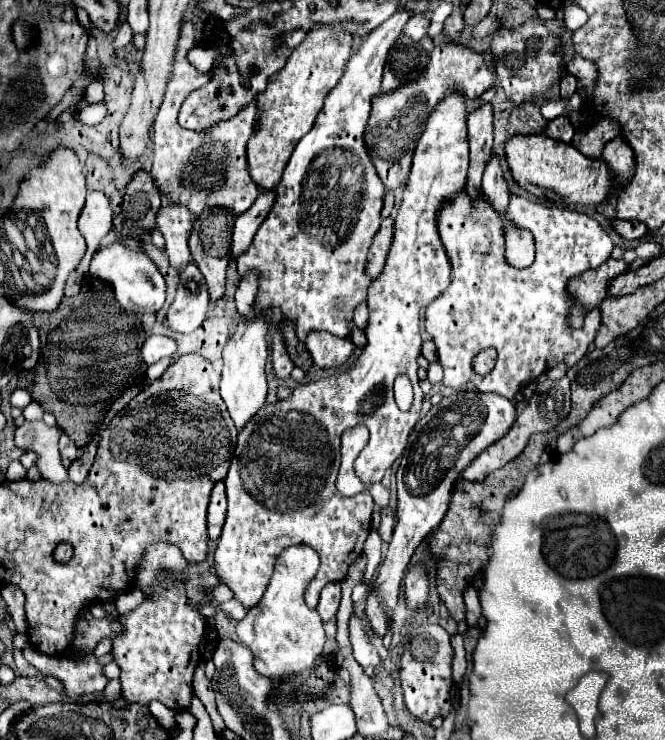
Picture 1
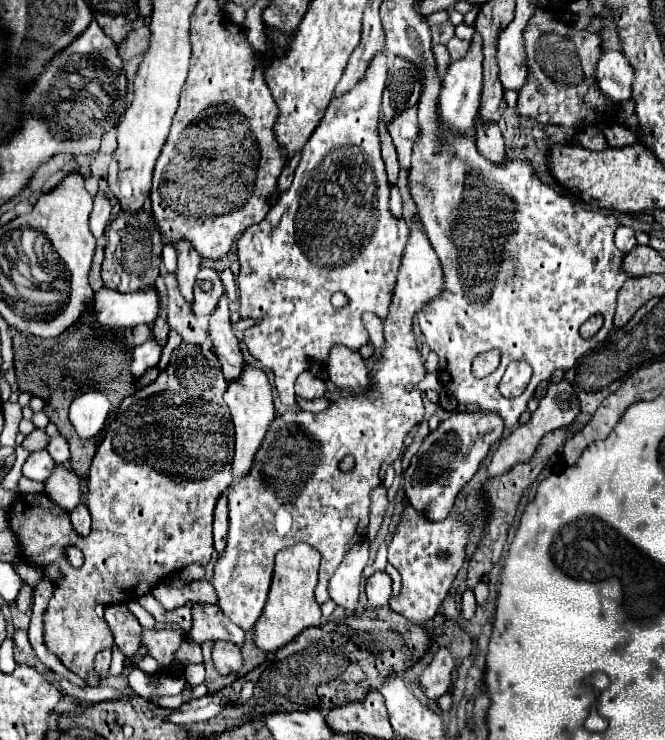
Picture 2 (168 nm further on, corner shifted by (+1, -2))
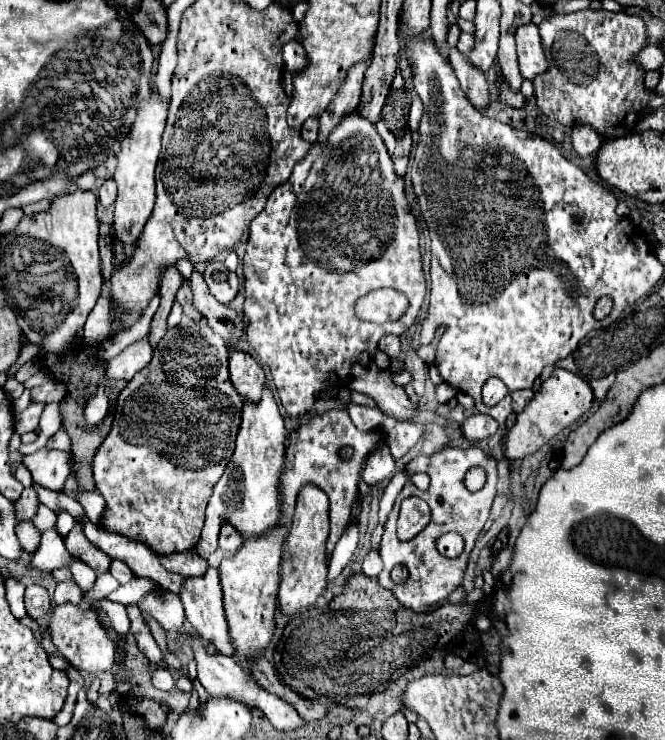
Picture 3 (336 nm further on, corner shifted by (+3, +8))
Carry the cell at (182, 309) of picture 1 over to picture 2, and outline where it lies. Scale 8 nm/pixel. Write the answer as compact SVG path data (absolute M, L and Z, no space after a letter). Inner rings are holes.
M201 267L195 279L193 287L193 315L209 315L215 309L215 303L219 301L219 295L223 295L223 283L219 279L219 271L213 267Z

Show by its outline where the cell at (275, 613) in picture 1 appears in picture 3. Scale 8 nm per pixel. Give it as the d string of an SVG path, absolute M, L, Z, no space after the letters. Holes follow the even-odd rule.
M303 485L297 503L295 503L295 515L293 525L285 541L285 549L289 549L289 563L281 563L281 583L279 583L279 607L285 615L295 615L303 609L309 609L317 597L327 589L327 567L329 557L325 551L329 537L329 497L317 487L317 485Z

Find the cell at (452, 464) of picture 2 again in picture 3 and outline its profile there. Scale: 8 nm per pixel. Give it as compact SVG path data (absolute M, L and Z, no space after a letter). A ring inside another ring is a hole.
M473 413L463 421L461 429L469 441L481 441L481 439L491 437L497 431L497 421L493 421L493 417L489 415Z

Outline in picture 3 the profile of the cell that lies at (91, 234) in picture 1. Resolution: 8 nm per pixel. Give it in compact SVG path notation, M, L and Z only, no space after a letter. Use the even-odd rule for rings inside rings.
M107 179L99 189L99 201L103 207L109 207L115 203L115 197L117 197L117 185L113 179Z

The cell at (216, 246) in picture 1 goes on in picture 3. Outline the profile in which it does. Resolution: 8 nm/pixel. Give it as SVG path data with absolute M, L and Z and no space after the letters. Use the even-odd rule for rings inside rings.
M237 351L229 357L229 373L237 393L253 403L259 403L261 393L267 387L261 365L249 353Z

